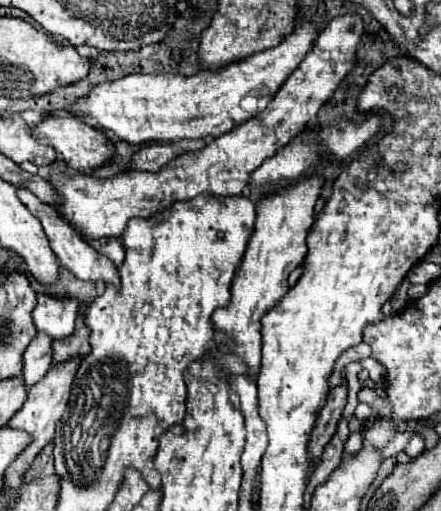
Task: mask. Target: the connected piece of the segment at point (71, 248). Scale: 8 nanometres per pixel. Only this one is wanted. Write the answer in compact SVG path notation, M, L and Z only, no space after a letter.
M18 189L18 197L20 197L20 201L30 209L30 213L40 219L40 223L42 223L42 227L44 227L44 233L46 233L46 237L48 237L48 241L50 241L50 247L52 247L52 251L56 253L56 257L58 257L58 261L60 261L60 265L62 265L64 269L68 269L70 273L74 273L74 275L76 275L78 279L82 279L82 281L92 281L92 283L102 281L102 283L106 283L106 285L112 285L112 287L120 289L120 277L118 277L116 265L114 265L108 257L104 257L102 253L98 253L86 239L78 237L76 231L54 211L54 207L42 203L36 195L32 195L32 193L26 191L26 189Z

